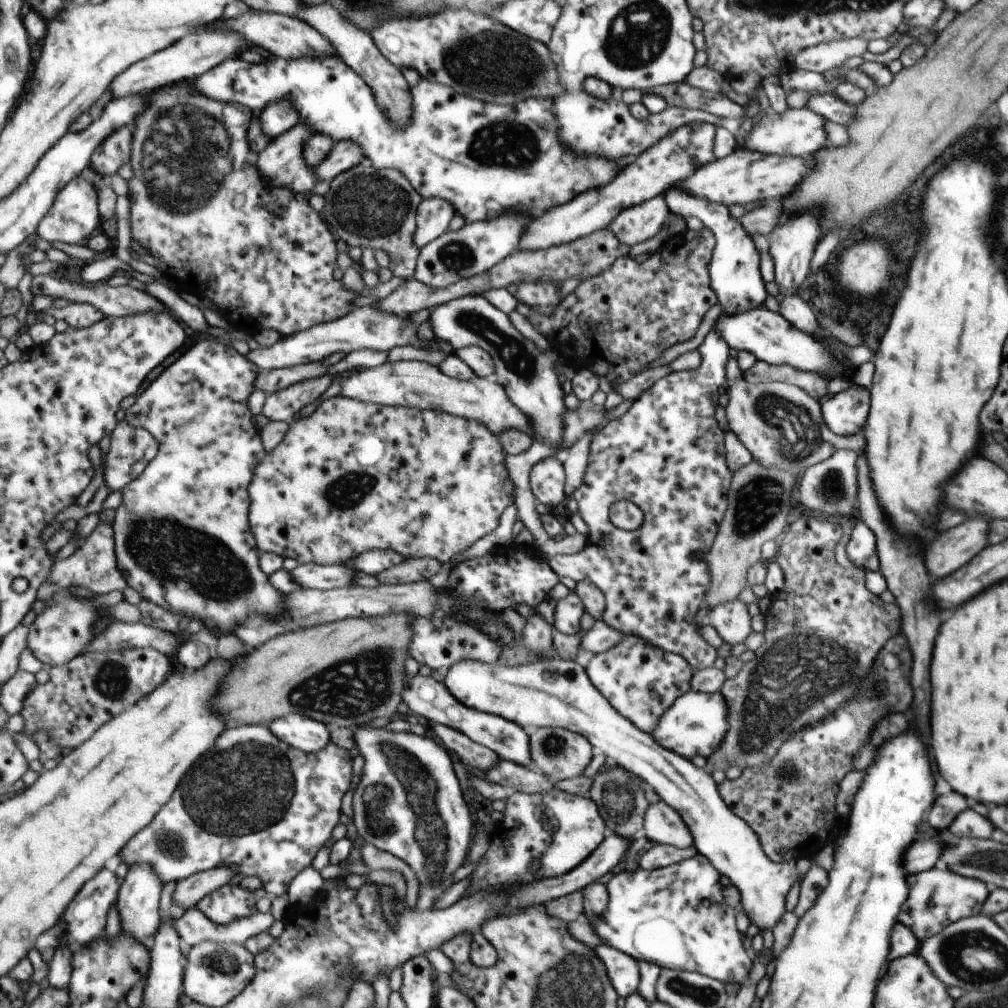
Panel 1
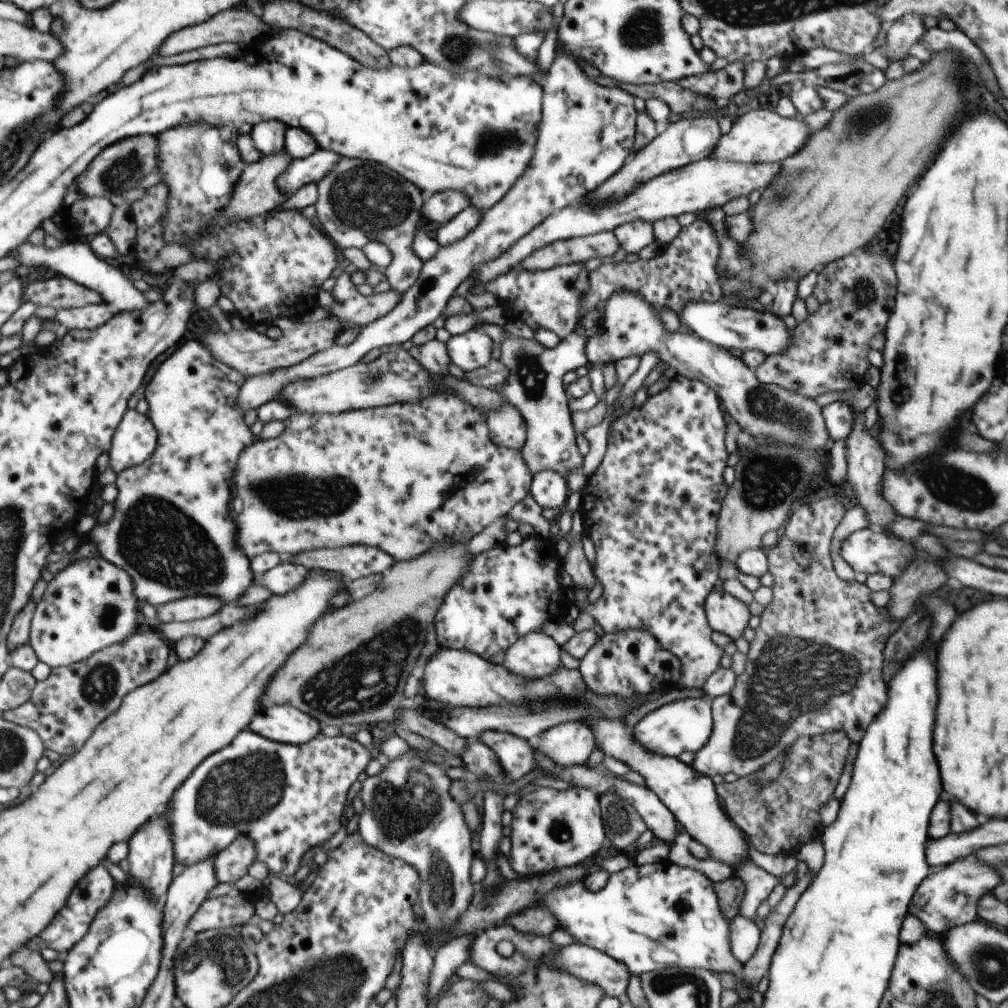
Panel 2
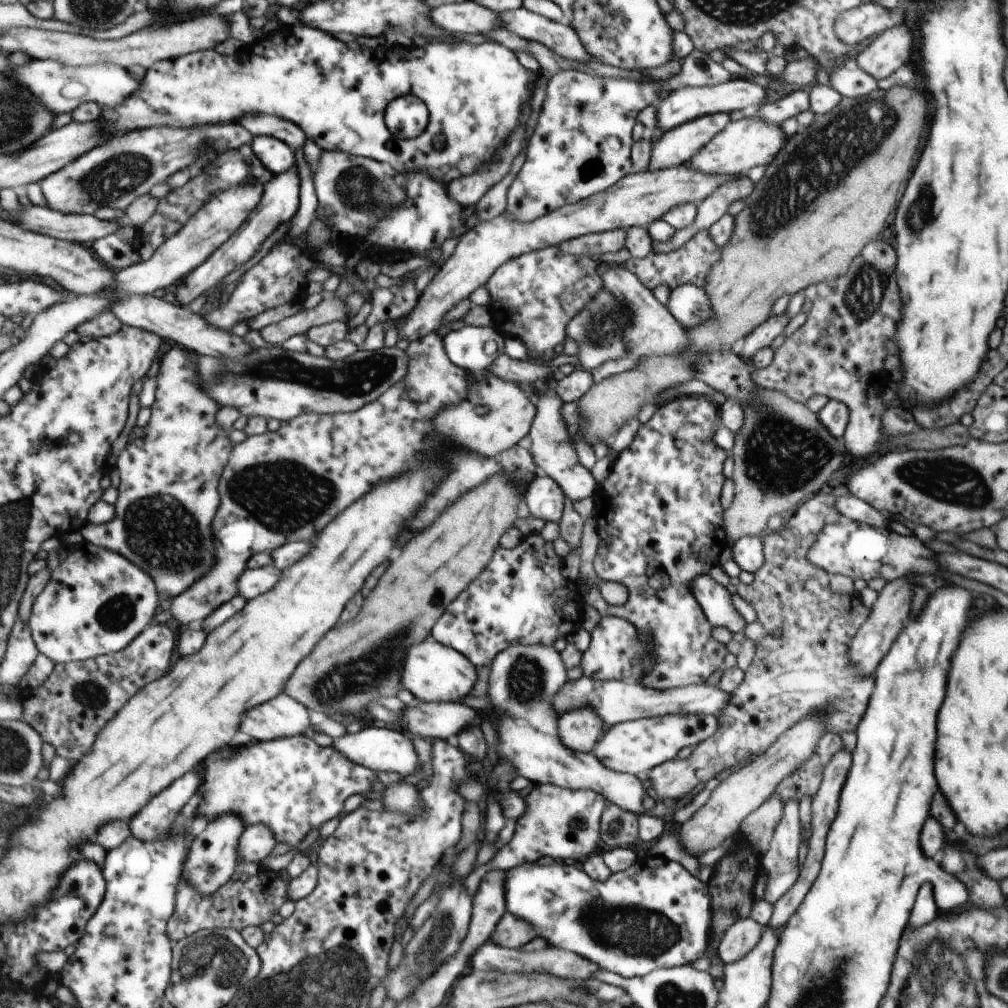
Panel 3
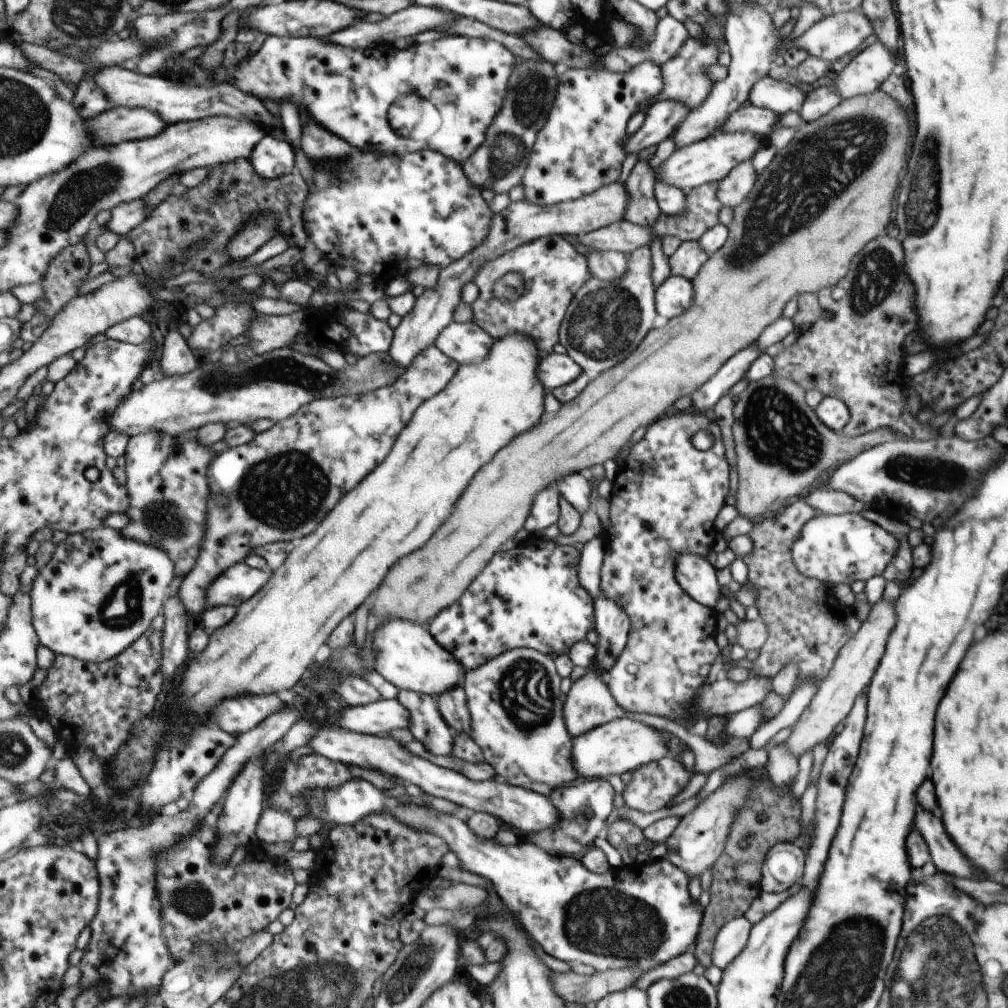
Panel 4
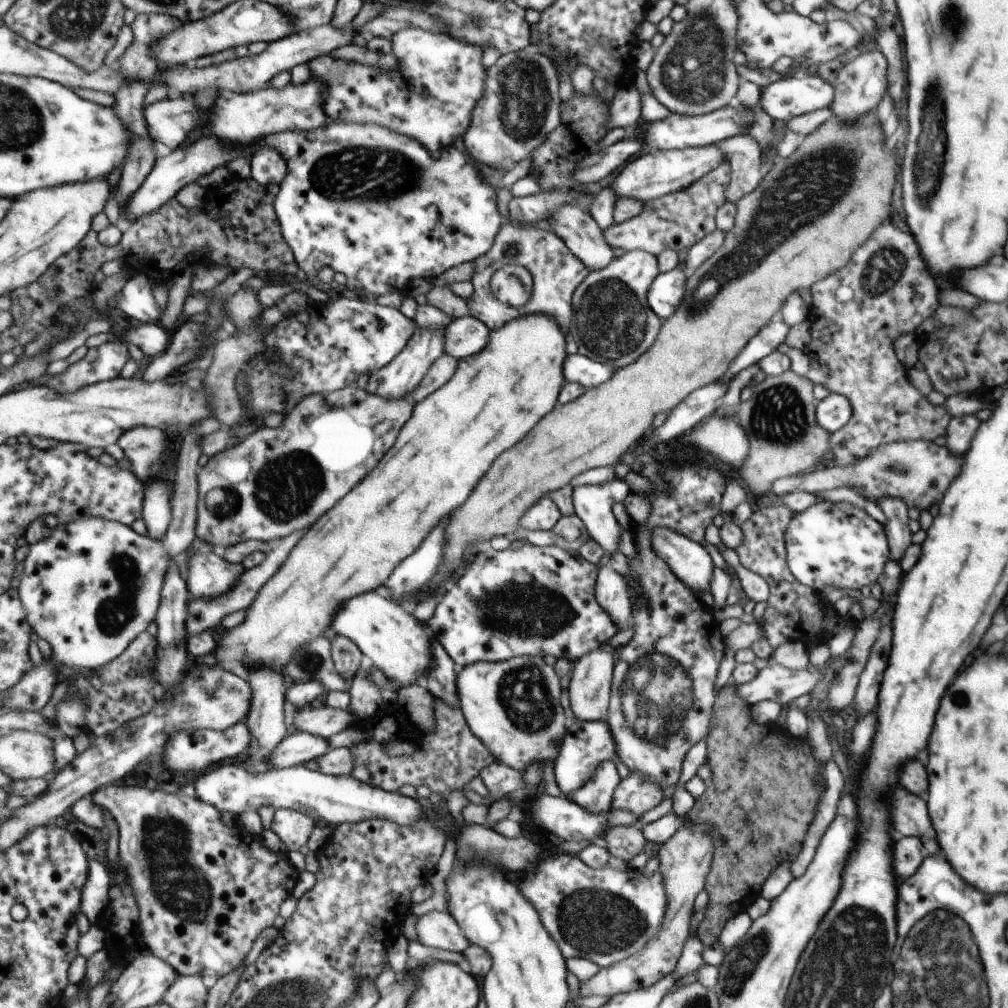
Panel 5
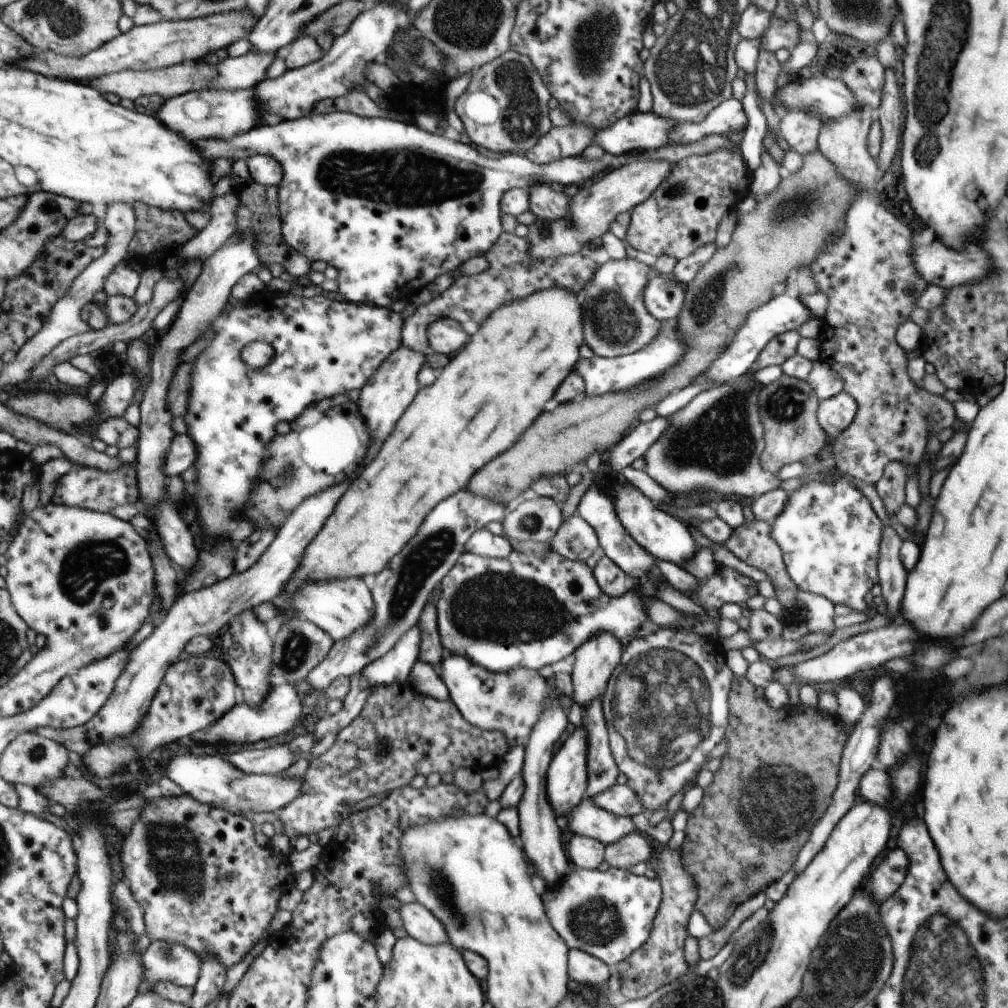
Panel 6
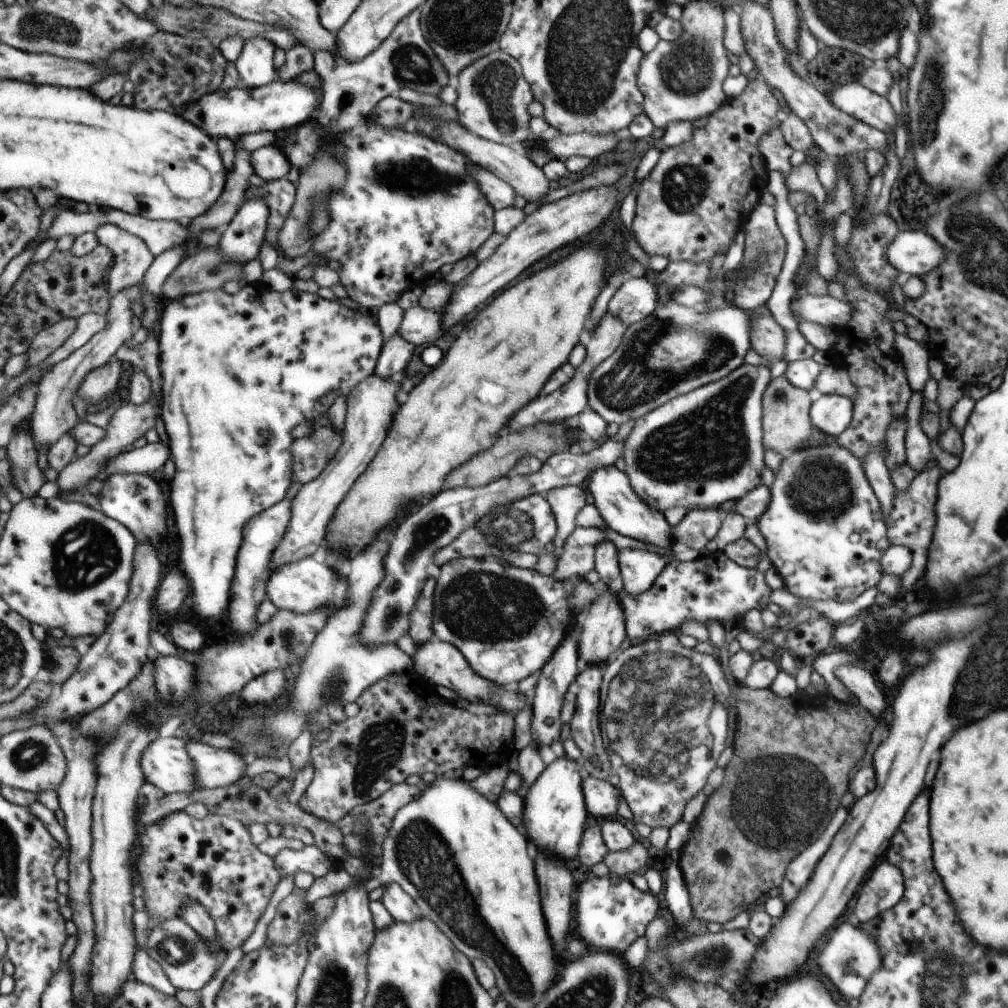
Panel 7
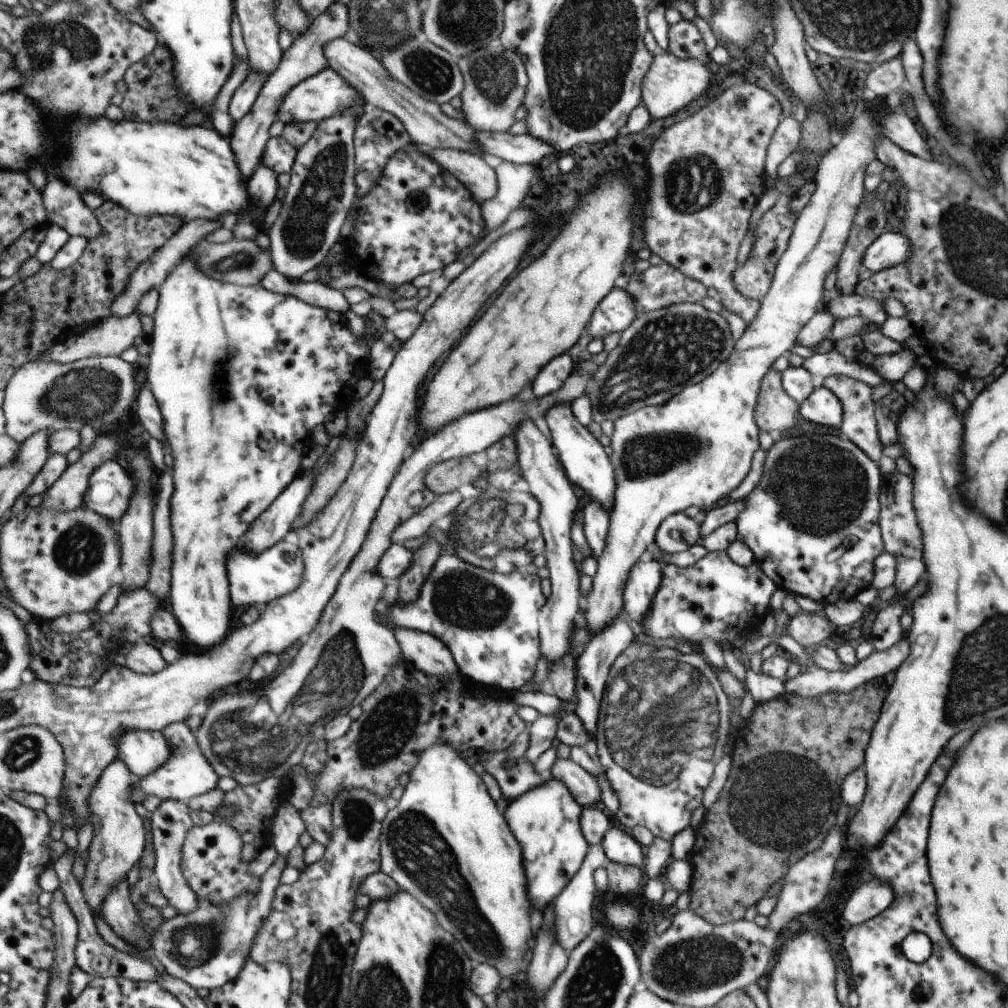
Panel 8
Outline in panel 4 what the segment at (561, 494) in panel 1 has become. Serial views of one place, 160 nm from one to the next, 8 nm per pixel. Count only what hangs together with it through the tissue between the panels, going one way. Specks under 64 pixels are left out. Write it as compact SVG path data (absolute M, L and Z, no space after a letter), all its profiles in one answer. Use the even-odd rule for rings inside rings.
M545 487L534 496L533 506L527 515L525 528L530 533L540 532L547 526L555 525L558 519L560 495L554 487Z

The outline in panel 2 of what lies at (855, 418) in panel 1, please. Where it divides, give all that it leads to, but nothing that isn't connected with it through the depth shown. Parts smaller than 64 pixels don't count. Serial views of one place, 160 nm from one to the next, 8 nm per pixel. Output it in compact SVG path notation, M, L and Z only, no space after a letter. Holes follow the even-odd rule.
M832 401L821 408L825 430L831 442L846 440L854 427L854 410L842 401Z

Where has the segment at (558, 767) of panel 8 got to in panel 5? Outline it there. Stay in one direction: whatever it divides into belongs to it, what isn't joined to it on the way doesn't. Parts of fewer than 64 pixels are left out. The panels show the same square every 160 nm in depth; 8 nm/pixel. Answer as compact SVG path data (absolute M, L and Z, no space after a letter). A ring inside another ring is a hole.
M628 774L622 783L615 788L613 810L629 812L639 817L645 812L651 811L662 801L662 790L645 780L639 774Z

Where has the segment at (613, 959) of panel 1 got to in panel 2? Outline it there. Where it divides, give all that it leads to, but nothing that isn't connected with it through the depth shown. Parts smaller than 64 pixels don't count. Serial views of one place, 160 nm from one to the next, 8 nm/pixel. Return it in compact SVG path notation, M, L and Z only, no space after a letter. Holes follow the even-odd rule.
M579 943L559 947L555 952L555 964L565 972L573 972L575 978L599 986L609 997L619 998L625 993L630 978L621 962Z

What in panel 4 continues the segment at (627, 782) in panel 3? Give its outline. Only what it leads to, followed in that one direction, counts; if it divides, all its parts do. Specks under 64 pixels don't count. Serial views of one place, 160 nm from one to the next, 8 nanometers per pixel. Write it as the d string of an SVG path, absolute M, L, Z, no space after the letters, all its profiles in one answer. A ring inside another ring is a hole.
M529 647L503 651L481 667L467 670L461 687L471 719L470 737L482 749L482 760L494 768L497 779L516 787L527 788L528 784L535 782L554 788L578 776L572 767L573 738L561 718L559 675L549 655Z

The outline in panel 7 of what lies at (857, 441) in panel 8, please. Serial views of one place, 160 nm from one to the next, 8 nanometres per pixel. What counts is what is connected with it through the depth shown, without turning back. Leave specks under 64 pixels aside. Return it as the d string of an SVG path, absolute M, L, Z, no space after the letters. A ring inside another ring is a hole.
M831 363L822 367L813 384L813 393L816 395L839 395L846 396L853 401L857 396L857 390L853 382L847 379L845 370L841 366L834 366ZM879 450L867 452L867 456L862 461L862 468L865 470L866 477L869 478L869 484L873 487L874 493L877 494L879 505L882 506L883 517L886 520L893 508L895 489Z

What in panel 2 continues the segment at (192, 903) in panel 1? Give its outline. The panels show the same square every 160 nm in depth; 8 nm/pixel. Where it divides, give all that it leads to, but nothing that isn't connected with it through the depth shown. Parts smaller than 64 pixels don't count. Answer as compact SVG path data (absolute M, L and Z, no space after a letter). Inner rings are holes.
M243 834L223 850L217 857L217 878L219 883L235 883L246 874L249 875L251 864L257 861L257 846L251 836Z

